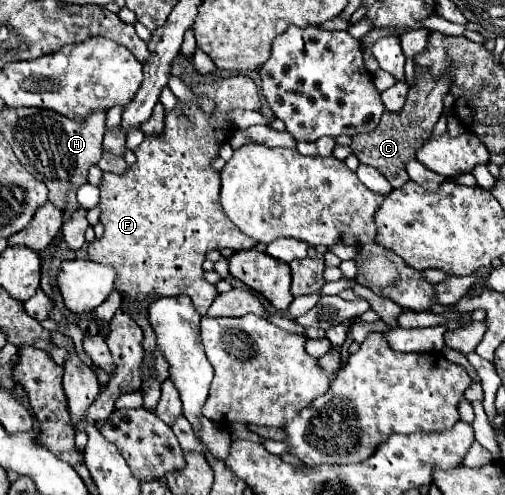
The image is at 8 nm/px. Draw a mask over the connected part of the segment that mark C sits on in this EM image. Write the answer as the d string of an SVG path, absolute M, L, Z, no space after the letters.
M416 69L416 85L410 87L406 105L400 113L384 111L378 127L368 133L358 133L352 137L350 149L358 157L362 165L370 165L378 169L390 183L392 189L400 189L408 181L406 163L416 157L418 147L422 147L424 139L430 139L432 129L436 121L442 115L442 97L450 89L450 79L430 79L430 73L426 69Z

